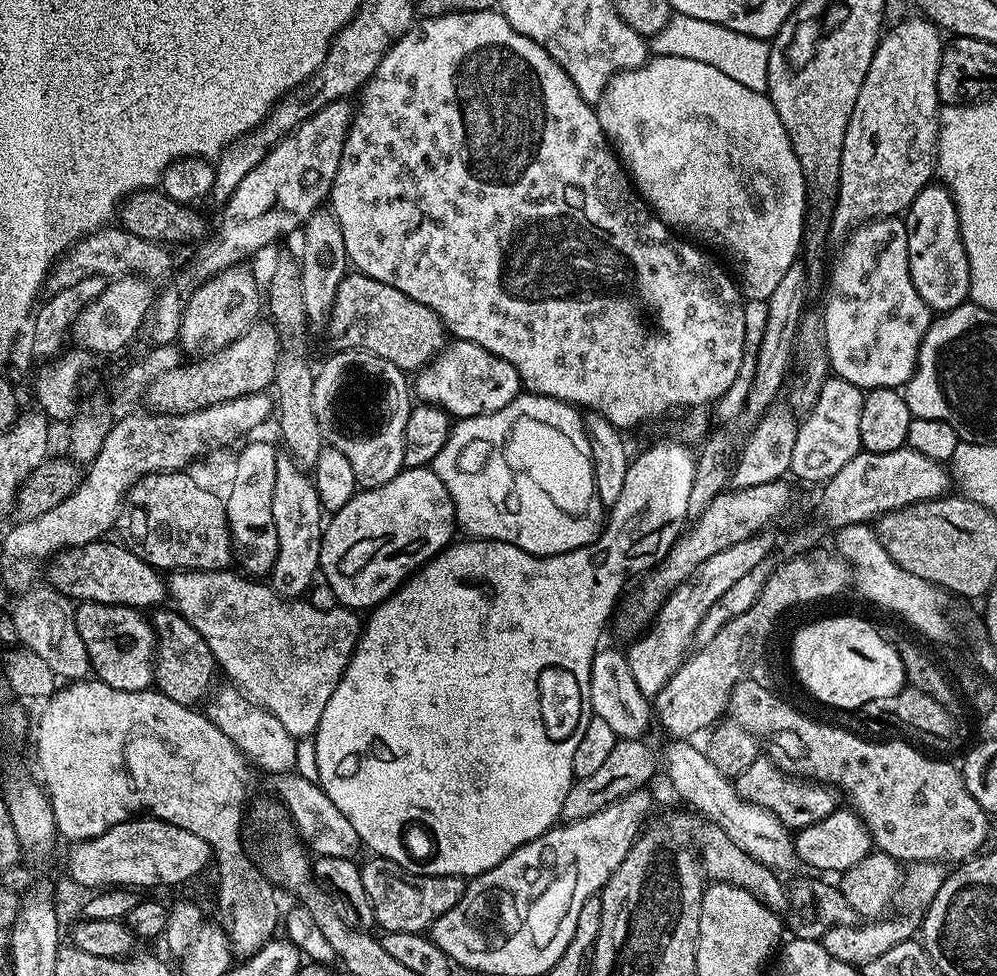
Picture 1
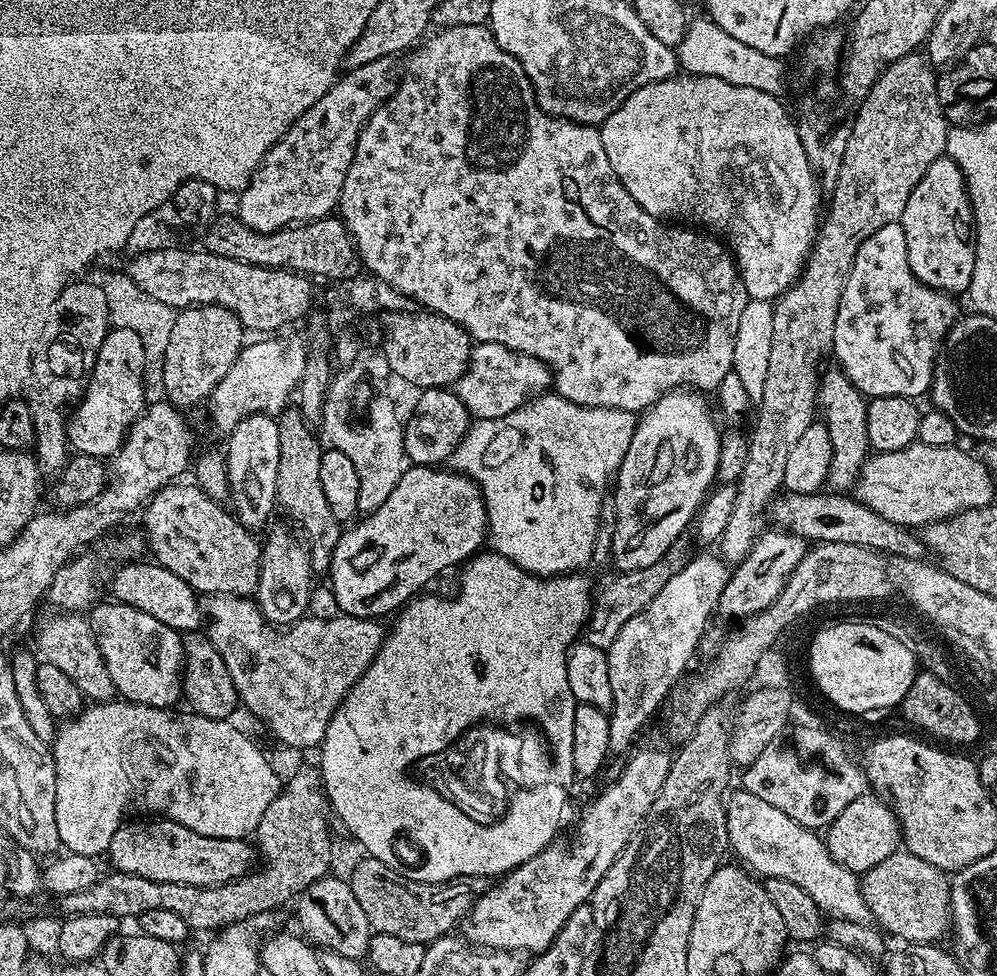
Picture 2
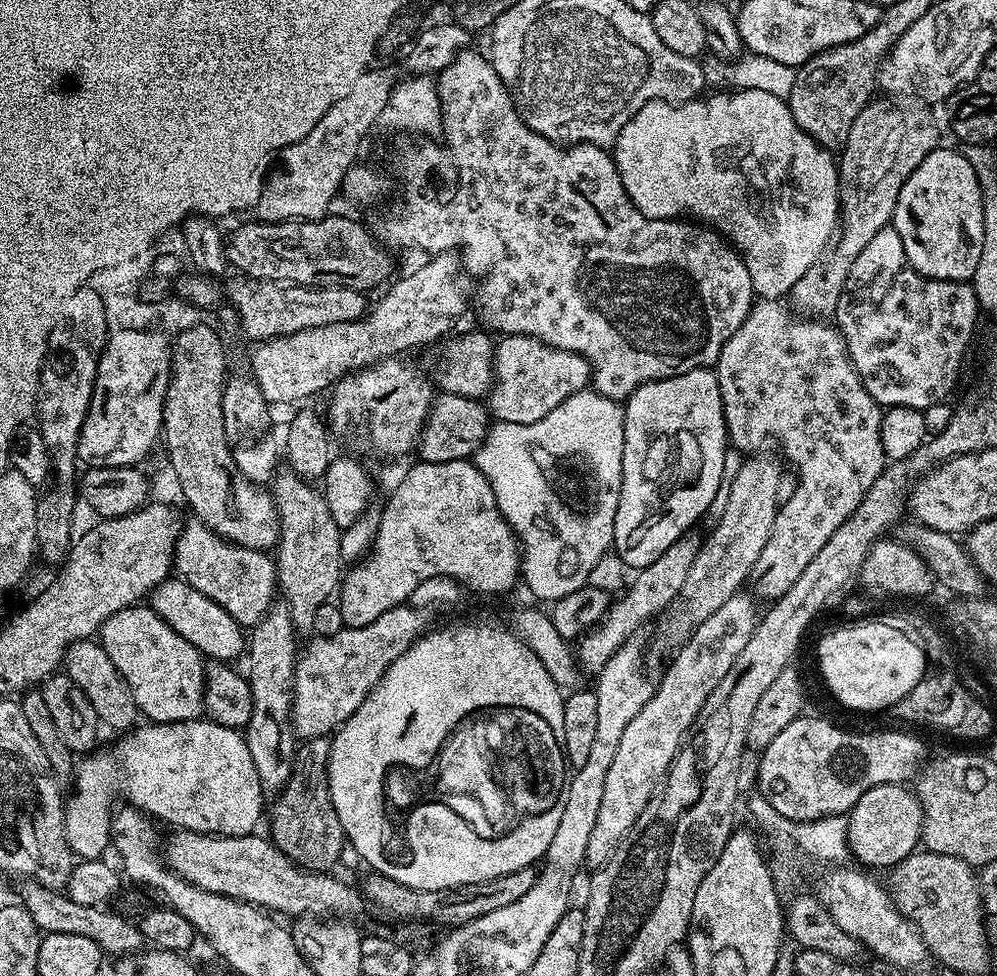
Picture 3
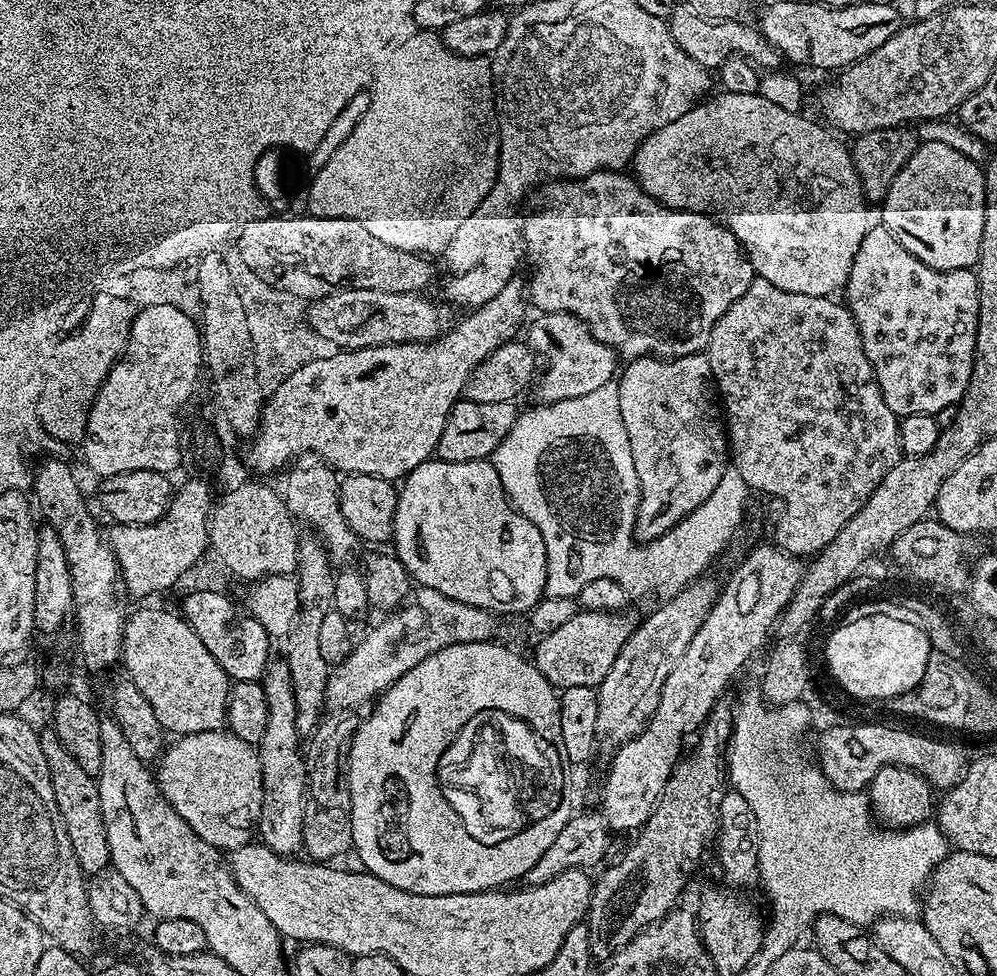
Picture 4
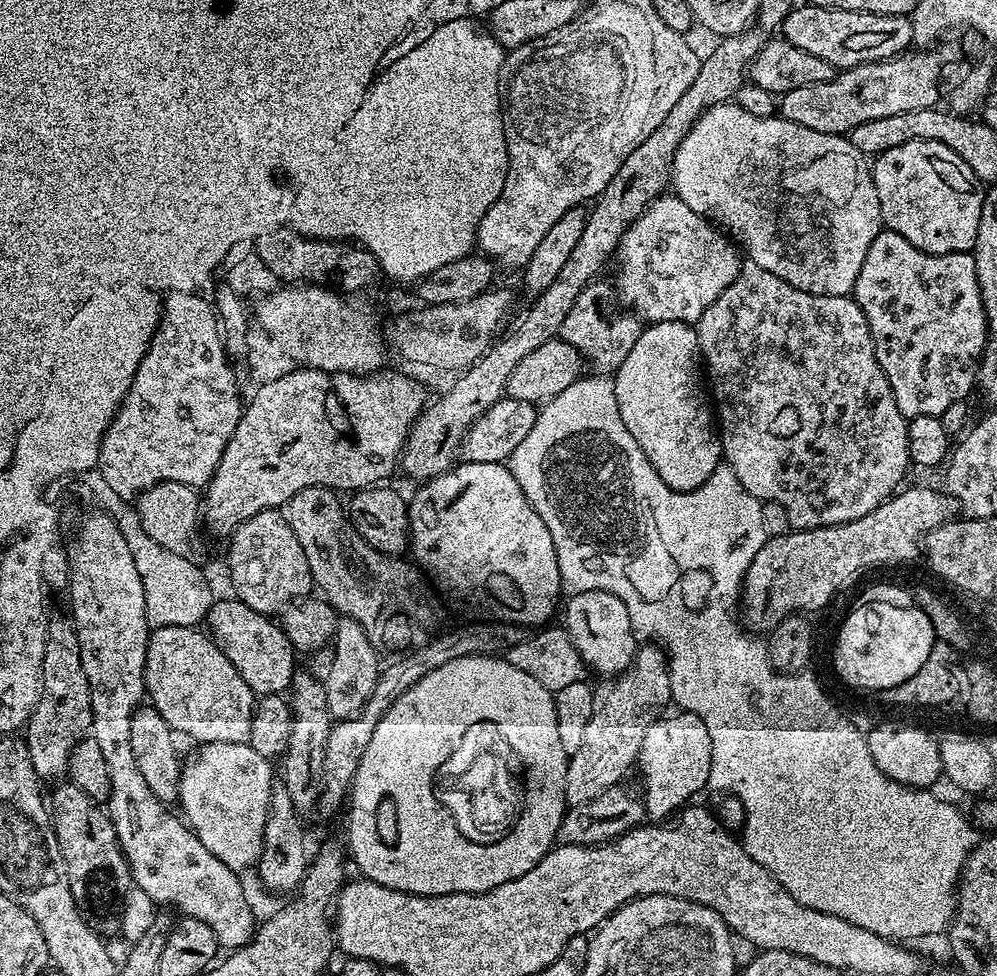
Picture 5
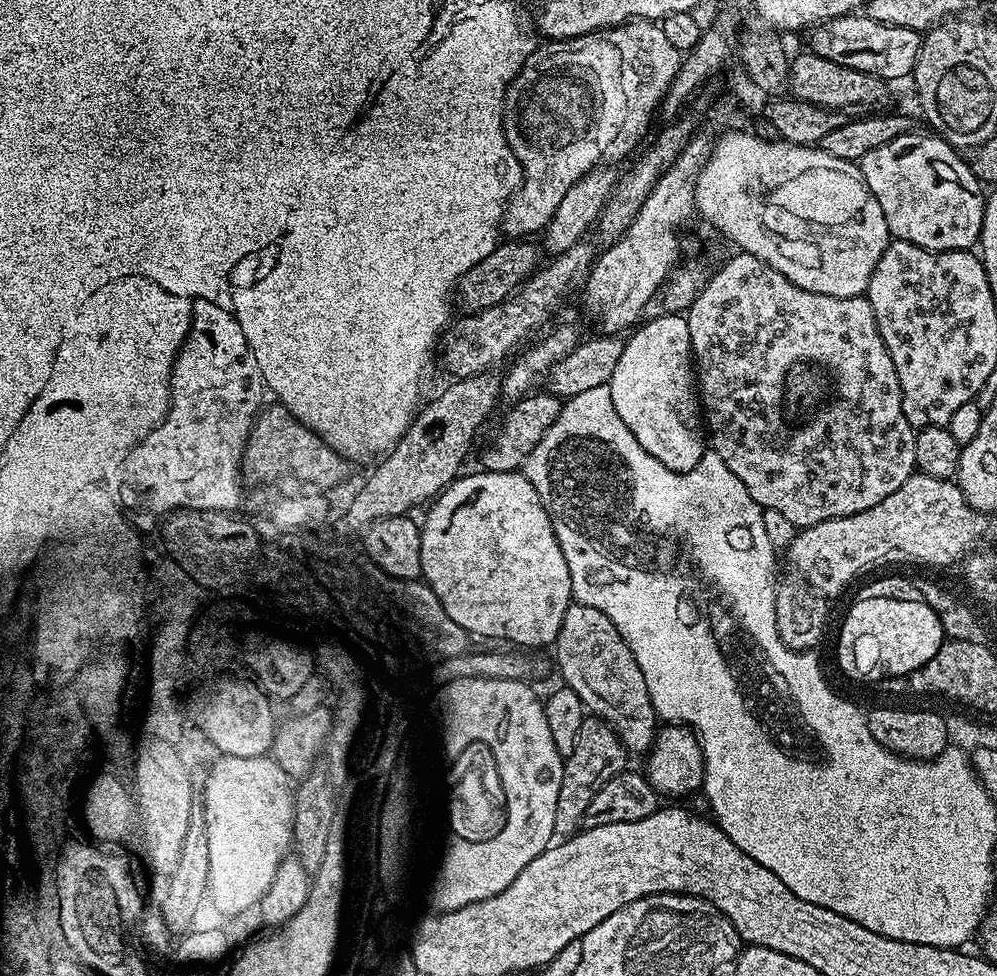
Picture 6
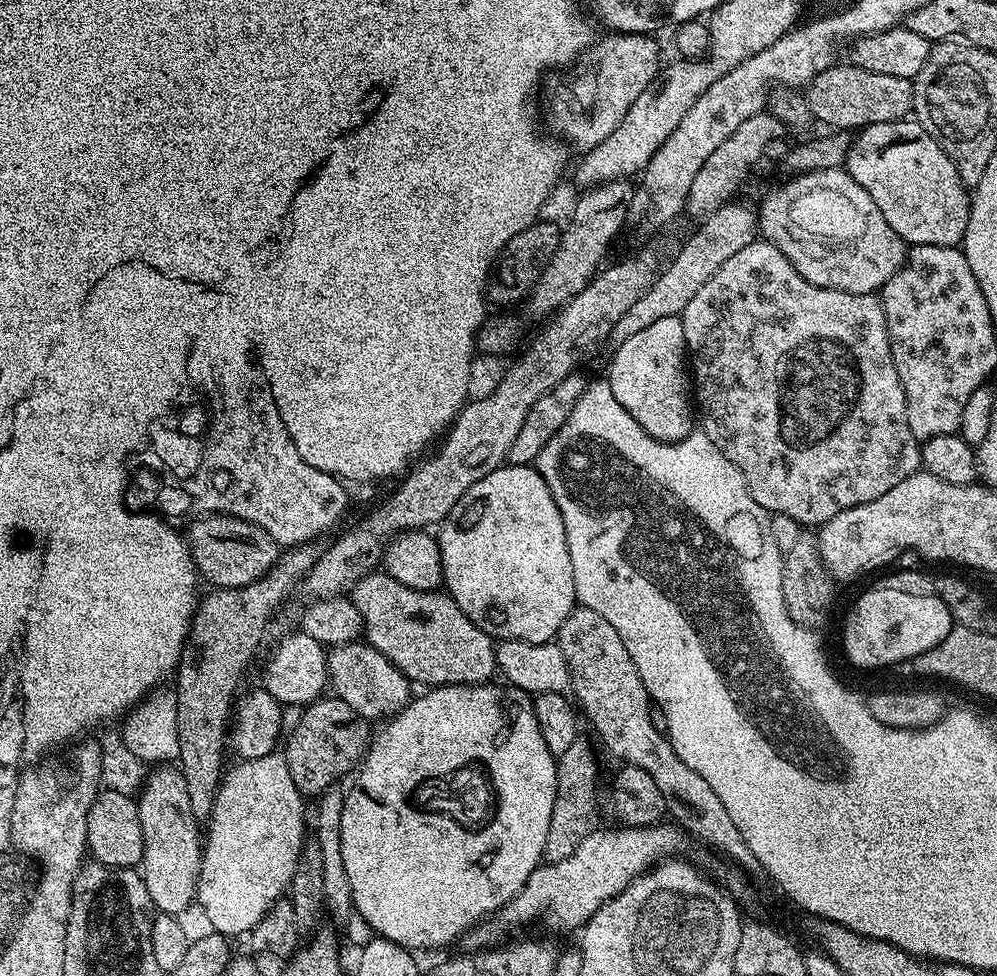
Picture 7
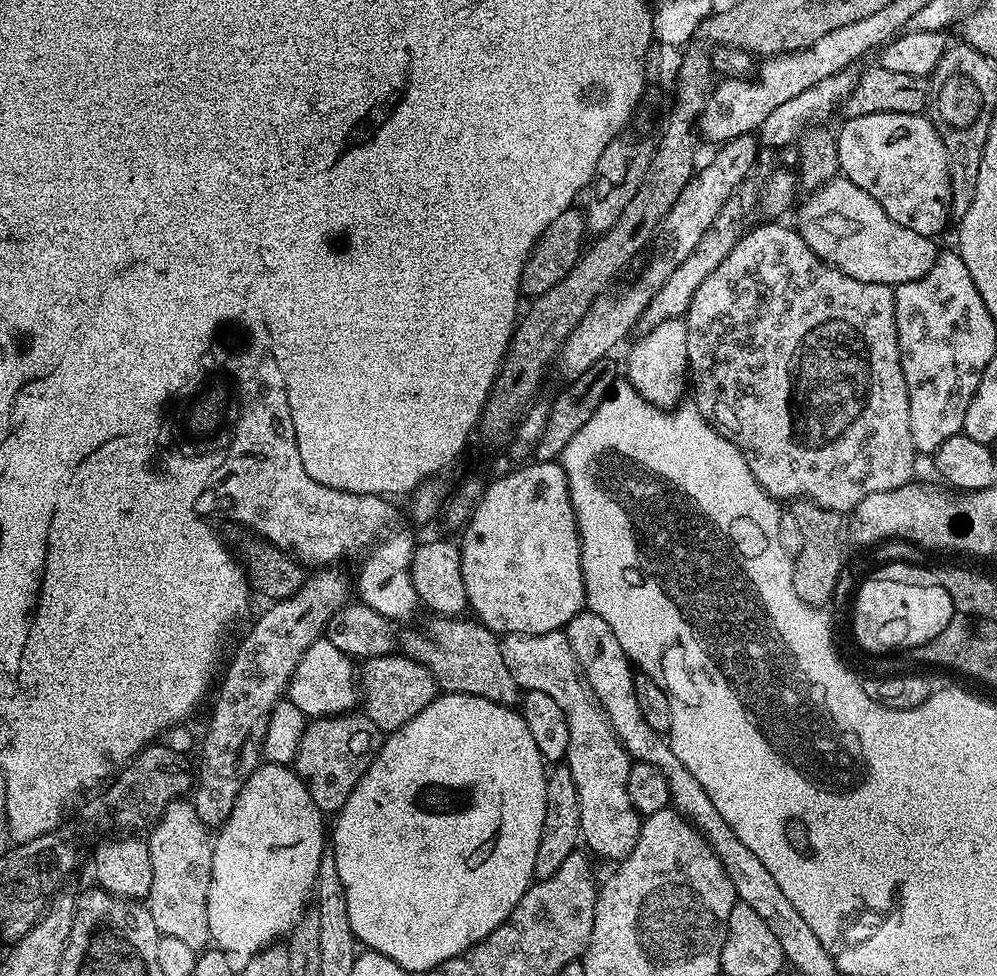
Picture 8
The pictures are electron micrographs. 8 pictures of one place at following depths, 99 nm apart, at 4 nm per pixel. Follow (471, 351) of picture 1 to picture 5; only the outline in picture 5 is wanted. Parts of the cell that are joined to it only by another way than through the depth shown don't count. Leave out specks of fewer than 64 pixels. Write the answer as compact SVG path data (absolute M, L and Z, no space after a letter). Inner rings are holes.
M592 282L581 290L577 301L570 307L558 333L559 339L564 340L574 350L580 352L585 361L592 363L591 371L596 374L608 374L626 362L626 354L634 350L634 342L638 342L642 324L635 315L616 316L612 321L604 320L604 295L609 295L610 288L599 282Z

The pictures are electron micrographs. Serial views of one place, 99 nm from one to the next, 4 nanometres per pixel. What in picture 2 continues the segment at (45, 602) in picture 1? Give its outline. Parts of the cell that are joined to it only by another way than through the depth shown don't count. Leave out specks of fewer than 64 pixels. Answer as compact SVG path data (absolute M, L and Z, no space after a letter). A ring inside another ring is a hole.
M63 610L52 615L56 616L46 617L36 628L36 644L34 643L34 648L42 657L43 663L58 666L58 670L62 670L62 674L66 674L66 678L70 678L70 682L74 682L74 686L78 686L78 690L84 695L85 701L103 702L113 699L117 695L117 690L114 682L110 682L110 670L106 670L102 650L98 650L98 642L94 642L94 634L90 630L87 619L83 615Z

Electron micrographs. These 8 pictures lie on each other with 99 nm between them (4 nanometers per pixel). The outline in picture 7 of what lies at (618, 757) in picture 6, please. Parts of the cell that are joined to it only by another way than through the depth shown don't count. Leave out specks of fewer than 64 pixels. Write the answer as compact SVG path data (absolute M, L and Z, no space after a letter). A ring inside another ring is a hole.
M577 738L574 746L556 762L556 801L554 814L550 816L550 834L546 838L544 860L550 864L570 858L586 834L594 830L592 815L596 812L596 756L584 738Z

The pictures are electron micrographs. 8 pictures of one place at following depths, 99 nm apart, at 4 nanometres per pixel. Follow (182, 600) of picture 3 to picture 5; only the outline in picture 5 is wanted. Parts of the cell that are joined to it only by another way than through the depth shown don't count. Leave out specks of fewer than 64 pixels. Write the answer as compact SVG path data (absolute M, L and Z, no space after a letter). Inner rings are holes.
M217 599L206 617L212 640L230 658L234 670L242 674L242 682L257 696L275 696L291 689L292 675L298 671L297 653L288 636L275 619L258 613L238 599Z

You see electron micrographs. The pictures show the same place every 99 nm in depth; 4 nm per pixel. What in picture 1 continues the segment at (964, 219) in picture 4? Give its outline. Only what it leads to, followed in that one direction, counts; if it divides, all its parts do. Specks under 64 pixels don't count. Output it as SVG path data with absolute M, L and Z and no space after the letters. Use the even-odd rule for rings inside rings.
M929 182L908 208L906 223L910 278L922 302L926 302L926 306L936 314L949 312L965 304L969 299L970 262L966 258L958 210L952 201L951 192L939 182Z

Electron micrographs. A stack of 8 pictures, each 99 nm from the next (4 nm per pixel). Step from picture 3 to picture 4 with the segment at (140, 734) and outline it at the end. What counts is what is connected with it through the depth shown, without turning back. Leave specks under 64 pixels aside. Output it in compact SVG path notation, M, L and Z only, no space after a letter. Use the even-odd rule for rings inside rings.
M227 730L199 732L173 741L158 760L158 783L166 802L174 806L198 838L217 850L249 843L262 810L262 766L256 748Z

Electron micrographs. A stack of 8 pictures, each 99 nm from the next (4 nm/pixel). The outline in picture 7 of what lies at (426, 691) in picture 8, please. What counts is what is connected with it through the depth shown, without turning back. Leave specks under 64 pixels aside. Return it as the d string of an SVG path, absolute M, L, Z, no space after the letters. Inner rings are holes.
M359 639L348 644L335 645L328 652L328 682L331 691L336 691L333 692L335 699L346 702L350 710L369 722L384 722L395 718L414 696L413 685L402 670L394 666L374 646Z

